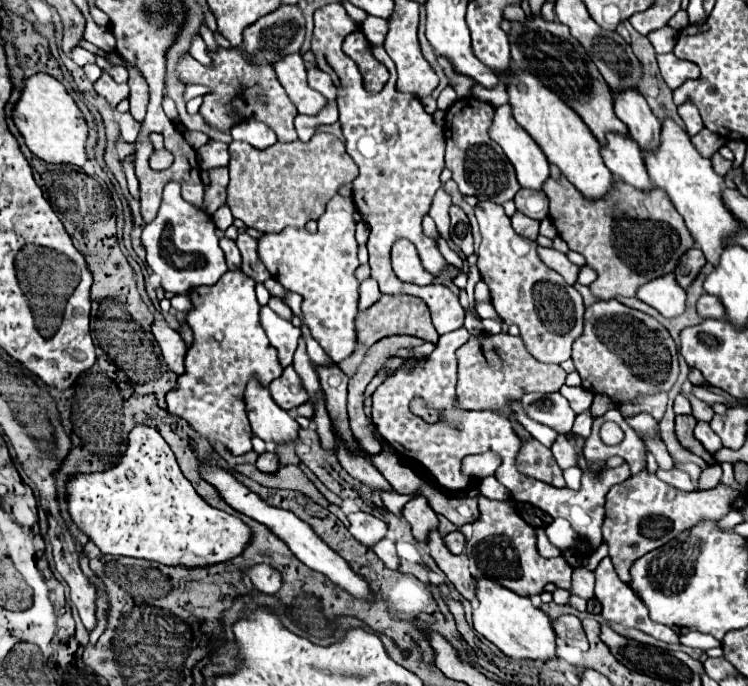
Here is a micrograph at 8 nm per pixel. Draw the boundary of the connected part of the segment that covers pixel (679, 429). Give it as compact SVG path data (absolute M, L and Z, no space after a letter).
M684 414L684 416L676 416L676 436L680 440L680 444L684 448L688 448L690 452L698 454L700 458L704 458L706 462L714 464L710 452L706 452L706 448L700 444L700 440L696 440L694 436L694 426L696 426L696 418L692 414Z

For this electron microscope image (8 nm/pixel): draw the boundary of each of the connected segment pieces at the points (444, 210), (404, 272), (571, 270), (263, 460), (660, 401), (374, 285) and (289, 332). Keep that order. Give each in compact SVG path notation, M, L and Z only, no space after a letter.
M441 187L437 190L430 206L430 218L436 222L438 232L444 240L450 240L450 216L448 208L452 205L451 197Z
M398 240L392 246L392 268L396 272L396 276L402 282L414 282L414 284L432 284L432 280L436 278L434 274L430 274L424 266L422 260L416 252L416 248L406 242L406 240Z
M538 246L538 256L540 256L540 260L548 266L548 268L552 268L552 270L556 270L568 284L574 284L576 282L576 276L578 276L578 266L574 266L562 252L558 252L558 250L554 250L554 248L544 248L544 246Z
M264 452L264 454L260 454L260 456L258 456L256 466L258 466L262 472L274 472L274 470L278 468L278 458L276 458L276 454Z
M654 394L654 396L646 396L646 398L638 398L638 402L628 402L628 404L620 404L618 406L621 414L634 414L634 412L648 412L652 414L656 420L662 420L664 412L666 412L666 402L668 402L668 394Z
M368 278L360 284L360 302L358 302L358 310L366 310L370 308L374 302L378 302L382 296L378 282L374 278Z
M270 306L260 308L260 324L262 324L264 332L268 334L270 342L276 346L280 364L290 366L294 350L298 346L300 328L296 328L292 322L286 322L284 318L280 318Z

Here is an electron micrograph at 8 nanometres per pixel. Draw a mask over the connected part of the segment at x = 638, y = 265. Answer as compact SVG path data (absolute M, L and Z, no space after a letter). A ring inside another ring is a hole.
M562 176L560 180L548 178L542 190L550 200L550 220L556 226L558 236L570 250L580 252L586 258L586 264L598 274L598 278L590 284L590 292L598 300L636 296L638 286L674 272L680 256L694 246L682 216L660 188L642 192L630 184L618 182L606 198L586 200ZM638 222L644 224L644 232L628 232L630 228L634 230L634 224Z

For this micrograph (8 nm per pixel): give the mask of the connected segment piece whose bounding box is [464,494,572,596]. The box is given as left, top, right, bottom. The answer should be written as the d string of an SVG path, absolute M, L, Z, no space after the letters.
M478 496L480 516L474 520L474 534L466 544L466 556L470 558L470 572L476 580L488 578L504 588L520 594L534 596L542 594L548 582L554 582L558 588L570 588L572 566L560 555L555 558L542 558L536 548L536 530L526 524L510 502L490 500L486 496Z

